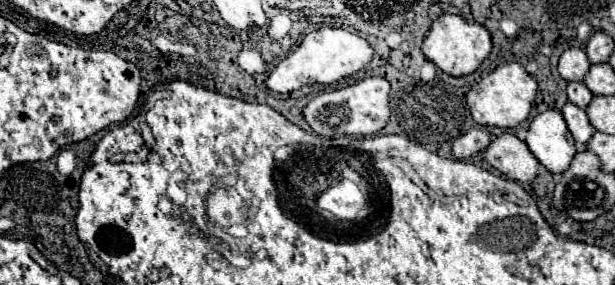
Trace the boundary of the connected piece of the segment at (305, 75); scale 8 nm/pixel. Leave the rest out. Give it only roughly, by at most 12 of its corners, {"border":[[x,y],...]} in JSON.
{"border":[[321,27],[265,77],[273,93],[357,73],[371,45]]}

